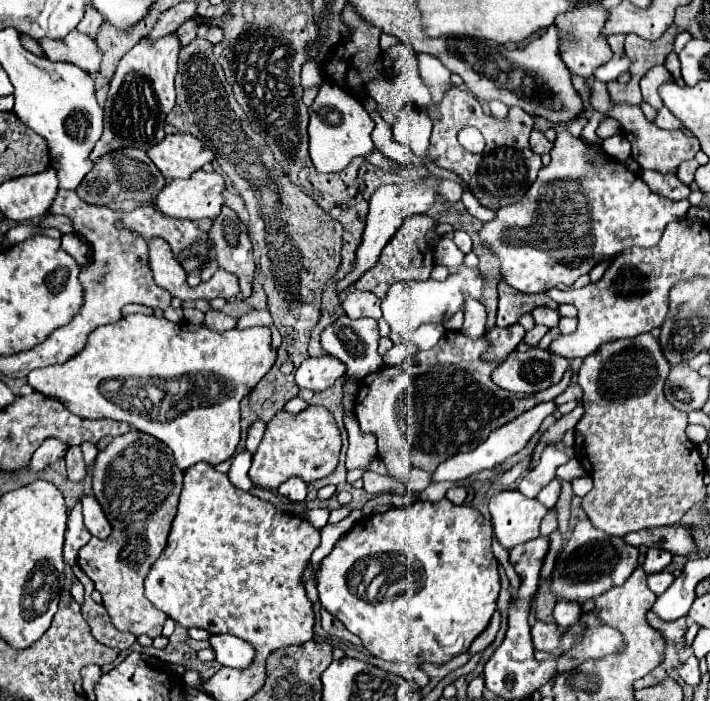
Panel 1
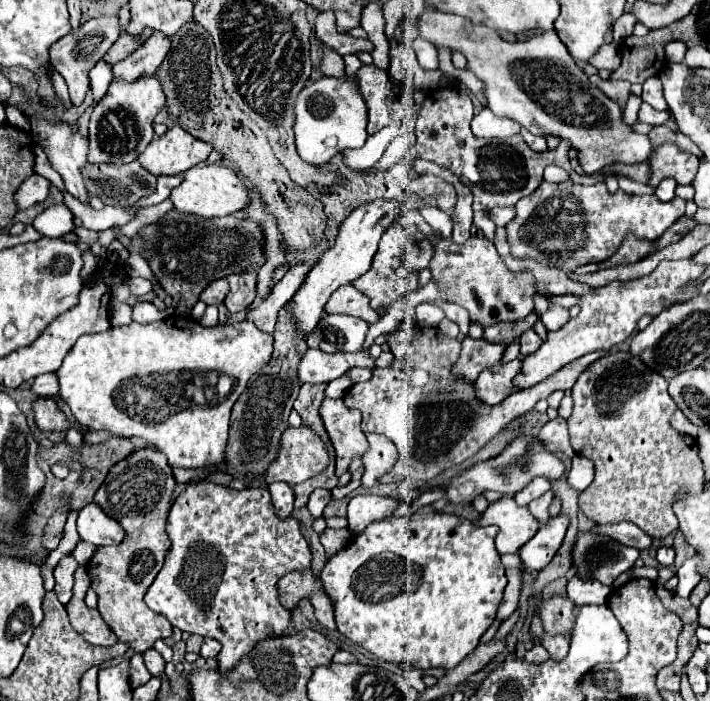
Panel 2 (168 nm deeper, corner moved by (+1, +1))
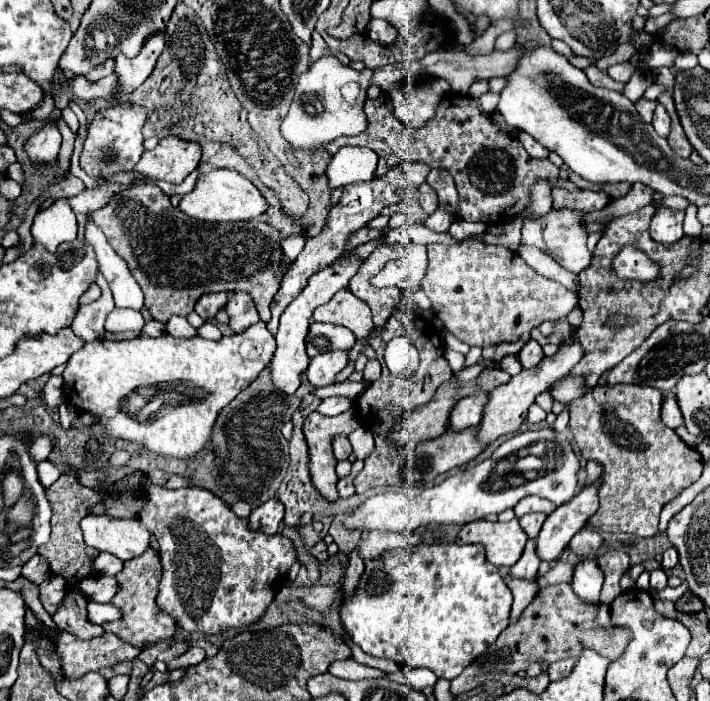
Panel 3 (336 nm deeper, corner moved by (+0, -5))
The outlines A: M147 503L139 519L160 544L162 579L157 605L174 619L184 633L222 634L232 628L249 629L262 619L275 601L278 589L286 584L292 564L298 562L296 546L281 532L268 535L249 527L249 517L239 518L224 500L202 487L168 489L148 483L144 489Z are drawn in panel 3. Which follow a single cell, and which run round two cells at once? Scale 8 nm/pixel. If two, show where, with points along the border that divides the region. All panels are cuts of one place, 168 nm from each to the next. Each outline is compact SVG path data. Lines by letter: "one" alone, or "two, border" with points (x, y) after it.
A: one

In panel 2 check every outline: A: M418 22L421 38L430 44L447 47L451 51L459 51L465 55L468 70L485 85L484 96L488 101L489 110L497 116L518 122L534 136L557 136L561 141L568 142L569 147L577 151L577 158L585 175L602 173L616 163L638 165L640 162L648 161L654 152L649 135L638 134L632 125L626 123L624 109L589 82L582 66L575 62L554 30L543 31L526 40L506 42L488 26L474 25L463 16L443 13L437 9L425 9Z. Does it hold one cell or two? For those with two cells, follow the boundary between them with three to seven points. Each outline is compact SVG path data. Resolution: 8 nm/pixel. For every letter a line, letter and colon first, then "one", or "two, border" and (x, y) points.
A: one

